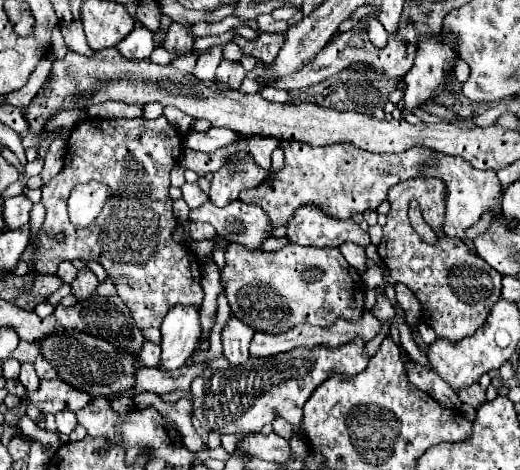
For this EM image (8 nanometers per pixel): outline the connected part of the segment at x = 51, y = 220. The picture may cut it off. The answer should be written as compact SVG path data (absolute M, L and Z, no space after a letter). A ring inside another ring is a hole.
M143 117L119 120L97 120L87 118L81 124L77 124L71 130L71 136L67 140L67 156L61 172L49 180L49 184L43 186L43 198L47 216L41 226L41 230L35 236L35 242L31 242L23 252L23 262L39 274L55 274L57 266L63 260L93 260L105 268L111 282L117 288L119 298L129 308L137 328L145 336L147 342L161 344L161 322L165 314L177 306L177 304L189 304L189 306L201 306L203 302L203 288L201 288L201 268L195 254L173 240L173 232L177 226L177 220L171 210L171 198L169 198L169 172L175 166L183 152L183 138L175 126L167 122L167 118L147 120ZM87 180L99 180L107 184L113 194L105 208L101 210L99 218L87 226L87 228L75 228L67 218L67 198L71 188L75 188L81 182ZM57 234L65 234L63 240L57 240Z

